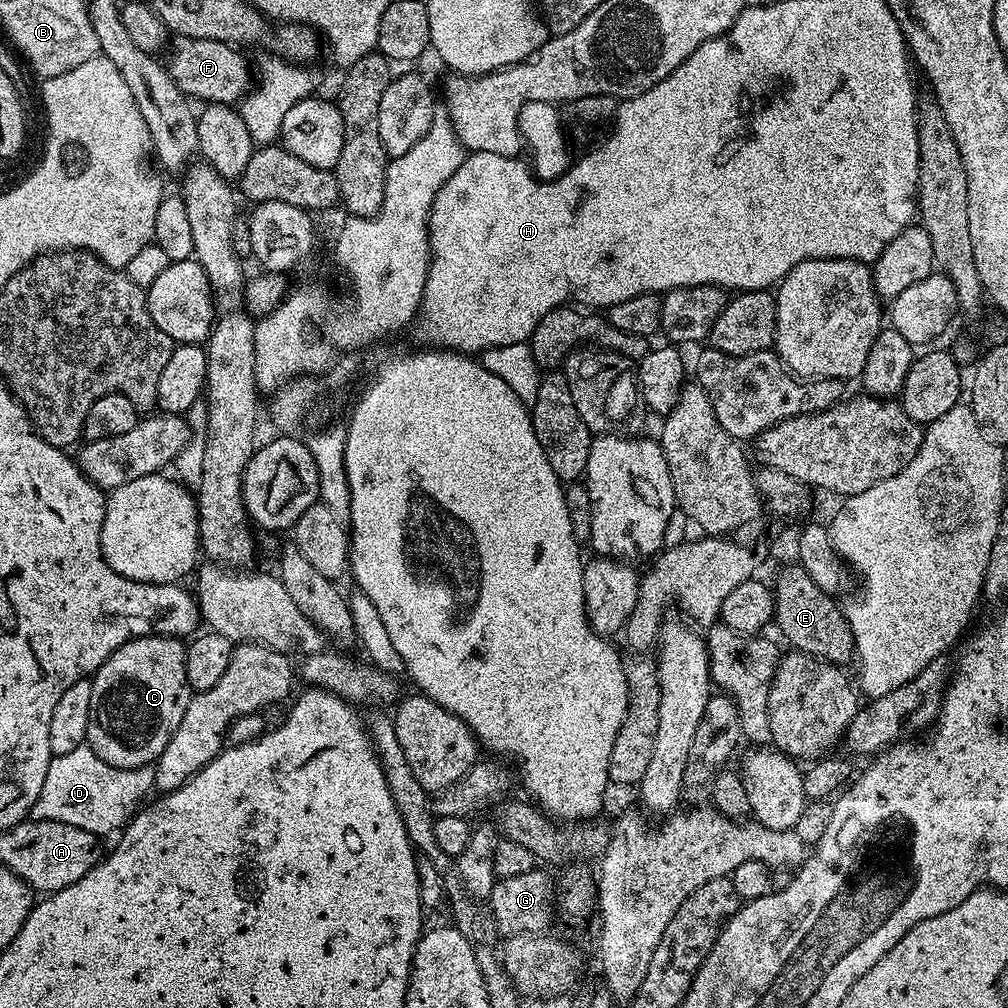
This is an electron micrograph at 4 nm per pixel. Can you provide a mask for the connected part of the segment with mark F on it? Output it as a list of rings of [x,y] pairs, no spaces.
[[[176,36],[171,41],[170,52],[171,48],[172,57],[166,60],[168,74],[193,101],[232,106],[248,95],[248,64],[239,47],[214,38]]]

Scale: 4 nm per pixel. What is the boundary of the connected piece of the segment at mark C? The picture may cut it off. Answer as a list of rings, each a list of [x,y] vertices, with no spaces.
[[[143,636],[134,638],[102,666],[92,673],[90,679],[90,722],[88,723],[87,747],[102,758],[102,762],[110,762],[110,766],[119,768],[147,768],[155,765],[156,760],[166,750],[166,742],[178,730],[178,722],[182,722],[182,714],[186,714],[186,706],[194,695],[192,687],[186,678],[186,654],[188,653],[185,641],[174,636]]]

